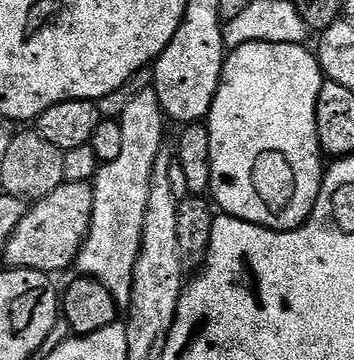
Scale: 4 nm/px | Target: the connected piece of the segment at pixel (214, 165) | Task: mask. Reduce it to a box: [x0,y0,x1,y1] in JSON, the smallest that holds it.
[206,43,326,231]

